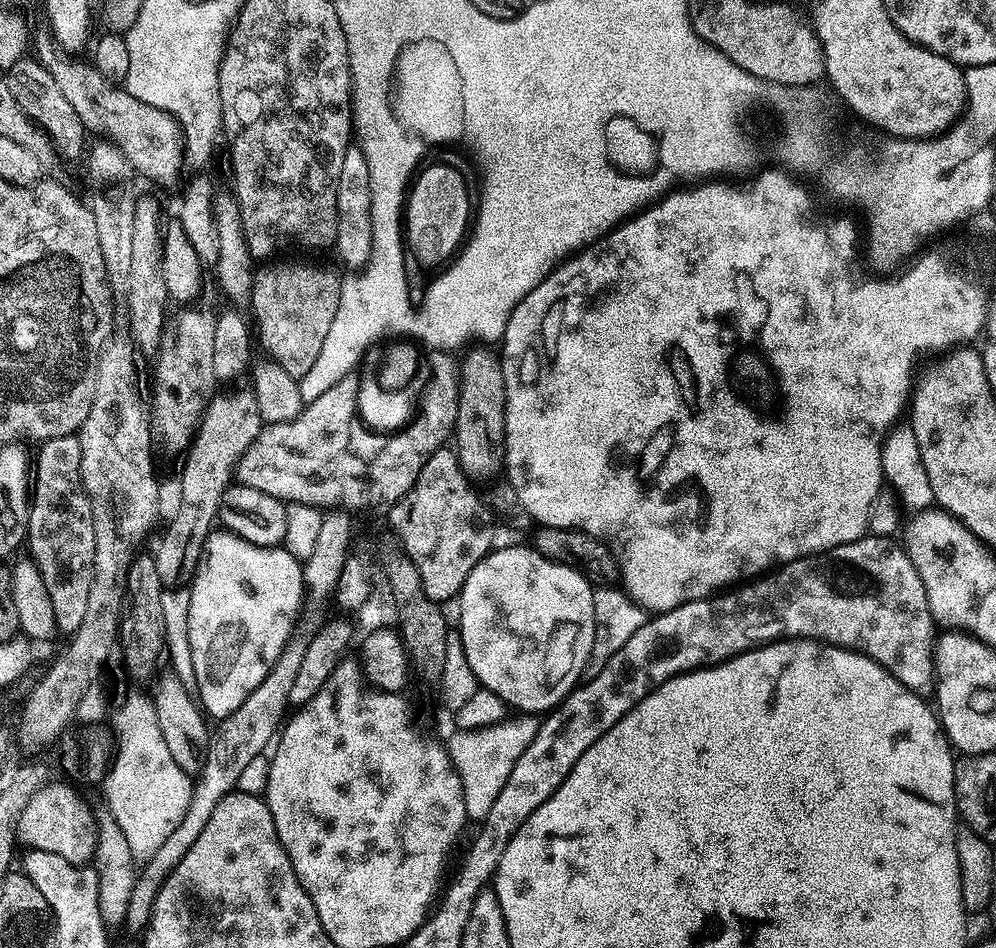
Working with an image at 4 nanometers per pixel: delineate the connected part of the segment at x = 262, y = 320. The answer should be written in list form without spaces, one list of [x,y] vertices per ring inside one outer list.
[[[296,260],[265,263],[255,269],[252,278],[250,311],[256,315],[258,340],[264,343],[269,357],[281,364],[286,374],[301,378],[314,365],[324,349],[326,334],[340,301],[341,281],[332,272],[316,264],[299,264]]]

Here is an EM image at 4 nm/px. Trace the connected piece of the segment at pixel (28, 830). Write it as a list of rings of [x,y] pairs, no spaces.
[[[57,782],[50,788],[37,788],[16,819],[16,835],[19,843],[25,844],[25,849],[50,851],[66,858],[67,862],[84,866],[96,854],[98,818],[72,787],[71,783]]]

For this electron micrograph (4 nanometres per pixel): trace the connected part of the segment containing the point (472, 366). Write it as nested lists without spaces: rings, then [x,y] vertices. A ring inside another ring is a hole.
[[[476,346],[465,351],[460,369],[460,397],[456,411],[454,429],[454,451],[462,470],[469,480],[492,480],[505,471],[504,467],[504,411],[506,390],[504,389],[504,365],[501,357],[487,352],[487,347]]]

